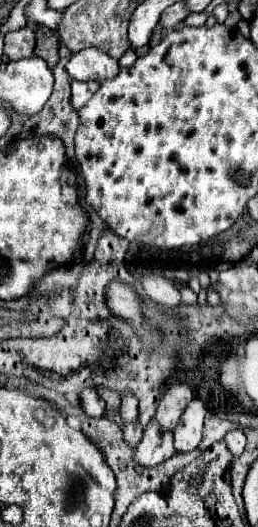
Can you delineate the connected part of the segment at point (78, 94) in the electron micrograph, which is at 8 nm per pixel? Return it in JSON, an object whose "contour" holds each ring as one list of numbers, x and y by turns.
{"contour":[[73,81,71,83,71,103,75,109,81,109,93,93,99,89,99,81]]}

